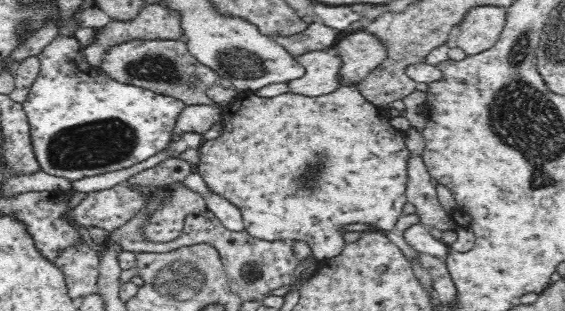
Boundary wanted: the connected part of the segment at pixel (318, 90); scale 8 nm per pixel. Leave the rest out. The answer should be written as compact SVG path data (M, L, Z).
M322 50L294 57L306 69L306 74L288 82L292 93L309 97L326 96L347 85L340 77L342 59L339 56L330 56Z

